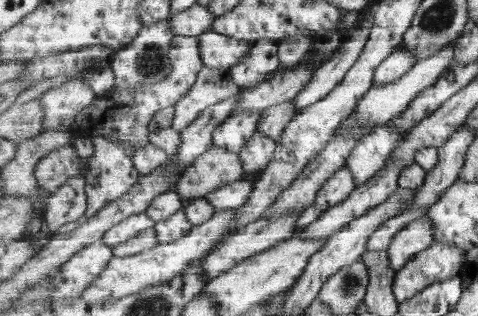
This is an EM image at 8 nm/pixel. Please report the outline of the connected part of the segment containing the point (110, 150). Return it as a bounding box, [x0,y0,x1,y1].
[57,136,141,233]

